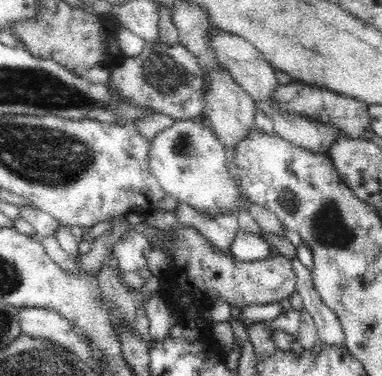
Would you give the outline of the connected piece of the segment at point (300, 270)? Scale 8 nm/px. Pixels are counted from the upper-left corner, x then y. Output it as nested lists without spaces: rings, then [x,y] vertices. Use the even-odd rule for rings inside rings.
[[[297,257],[291,259],[296,272],[296,291],[302,297],[305,310],[314,318],[318,330],[318,339],[321,346],[329,344],[344,344],[345,333],[336,315],[324,302],[320,294],[315,290],[312,272],[306,268]]]

